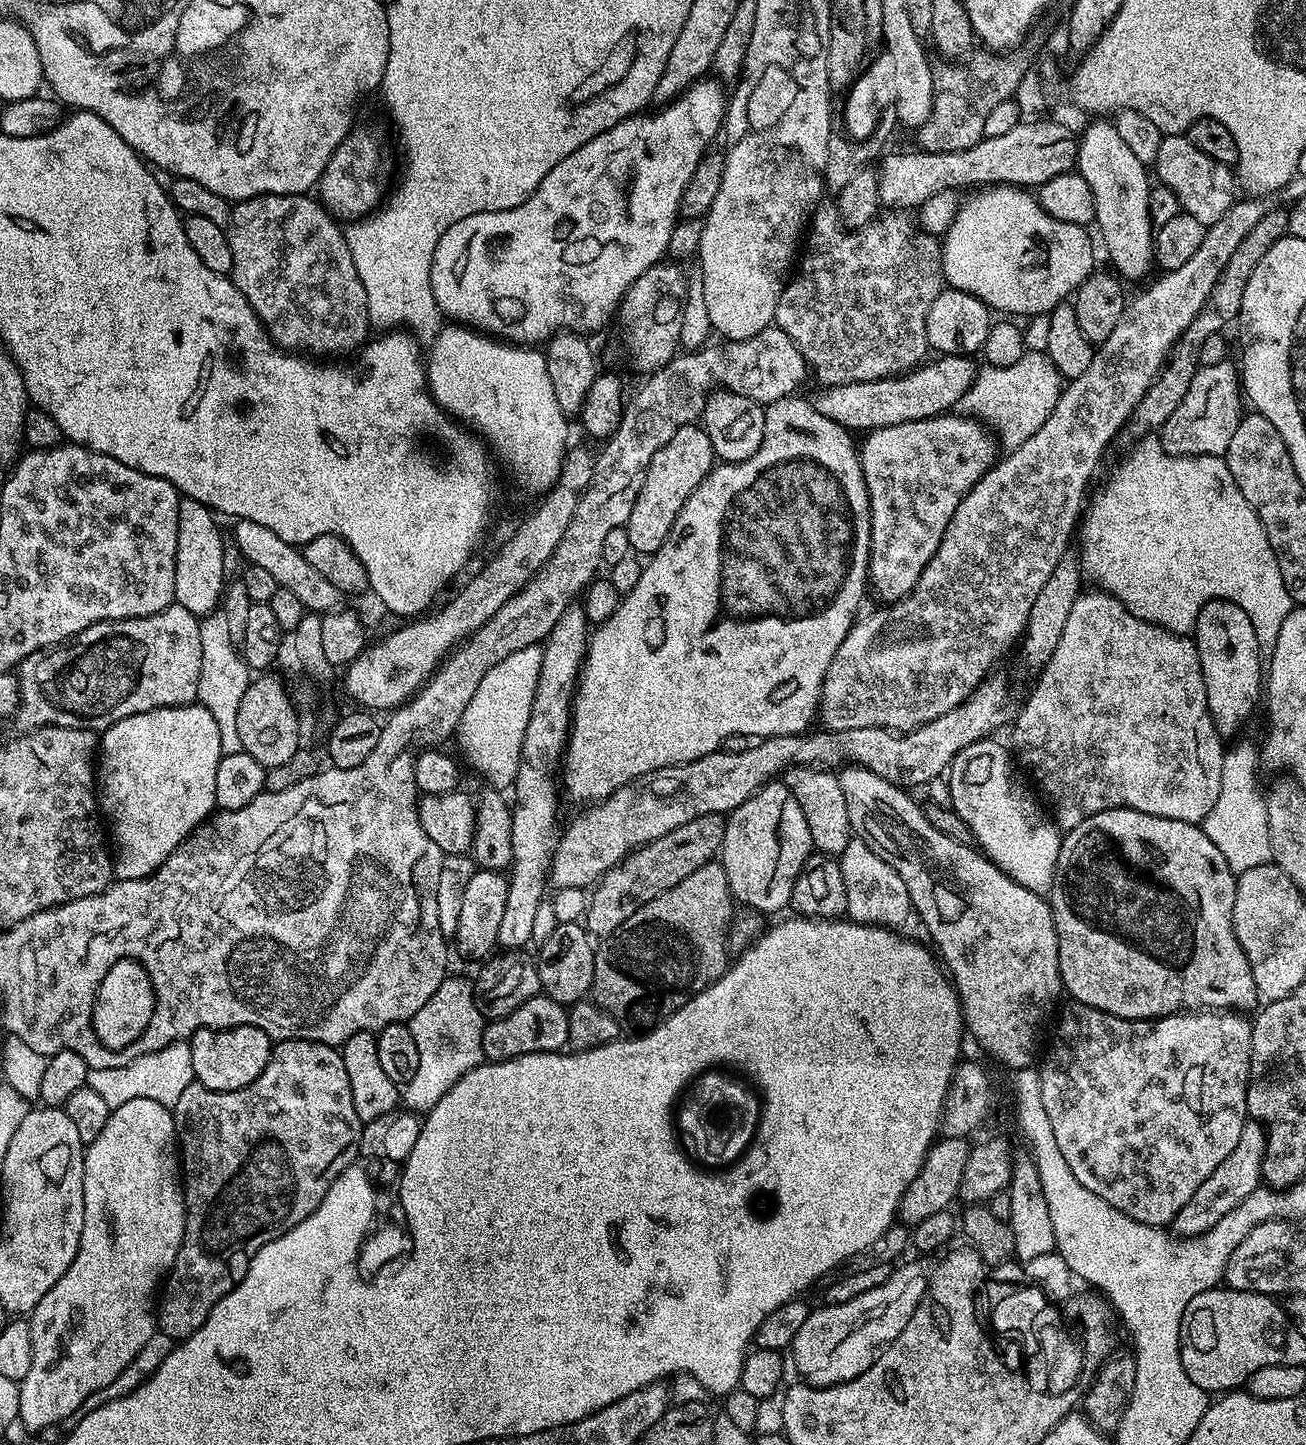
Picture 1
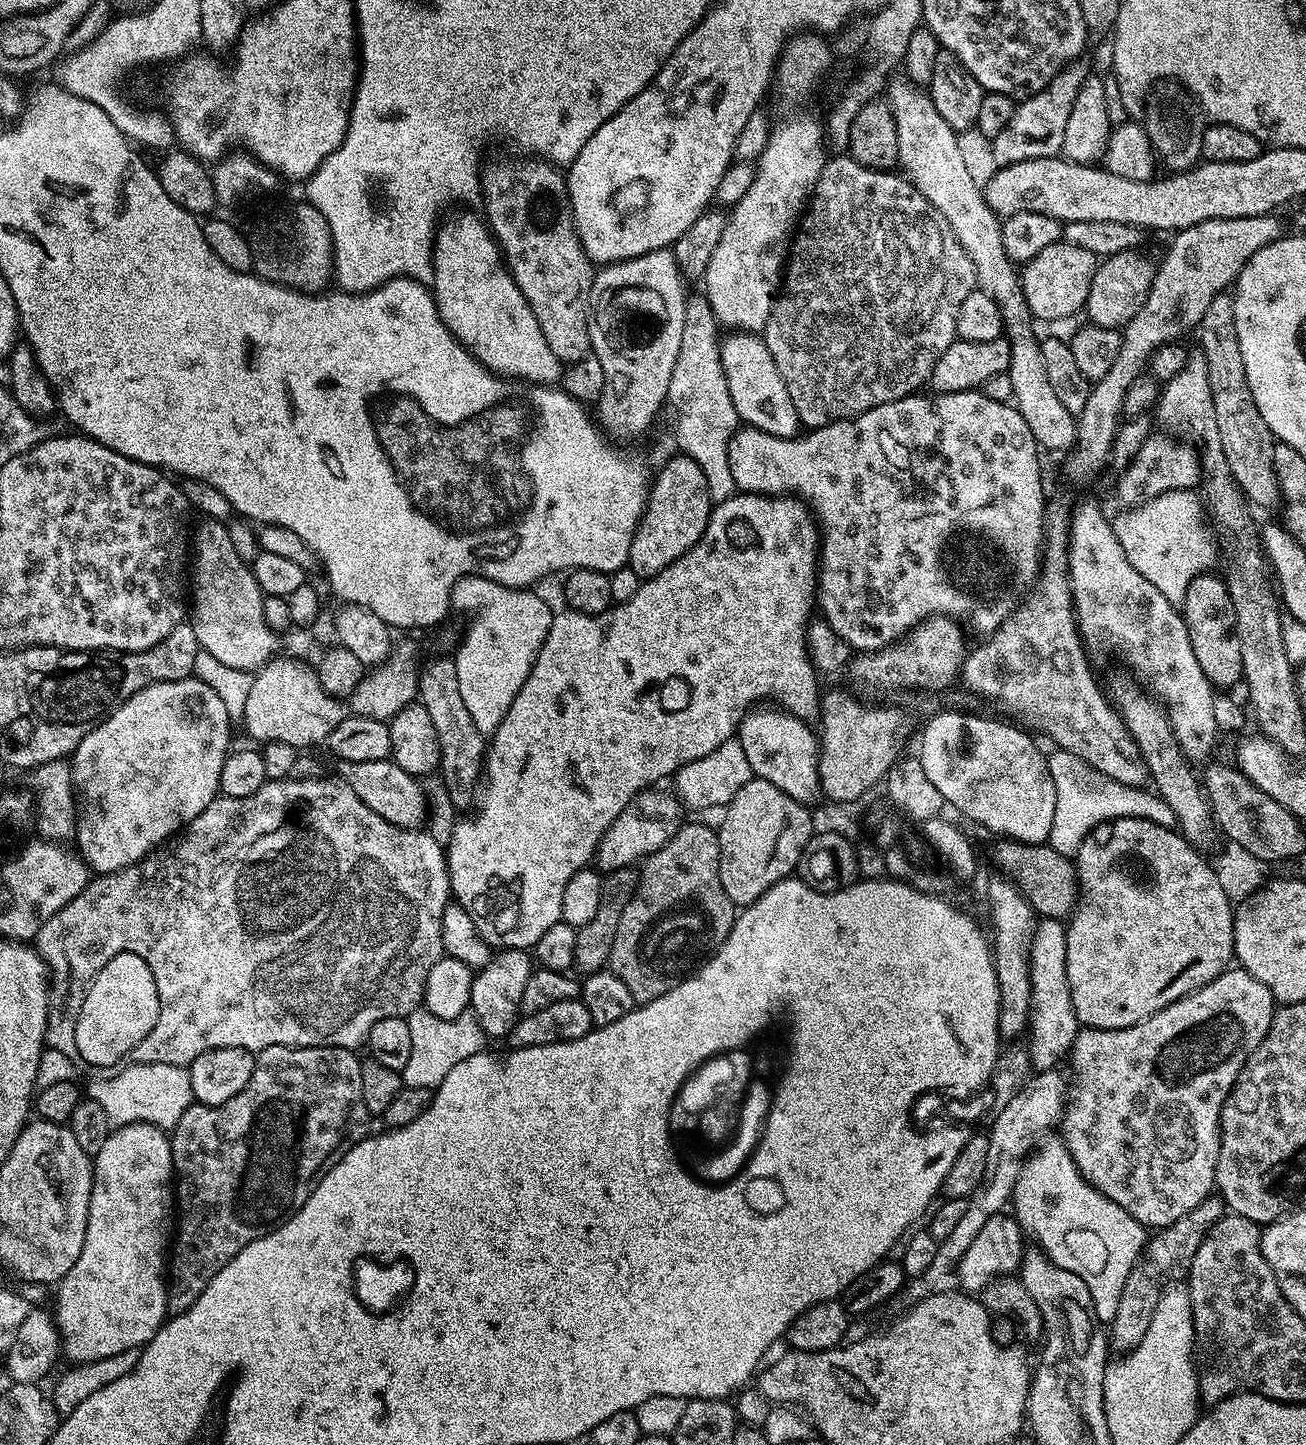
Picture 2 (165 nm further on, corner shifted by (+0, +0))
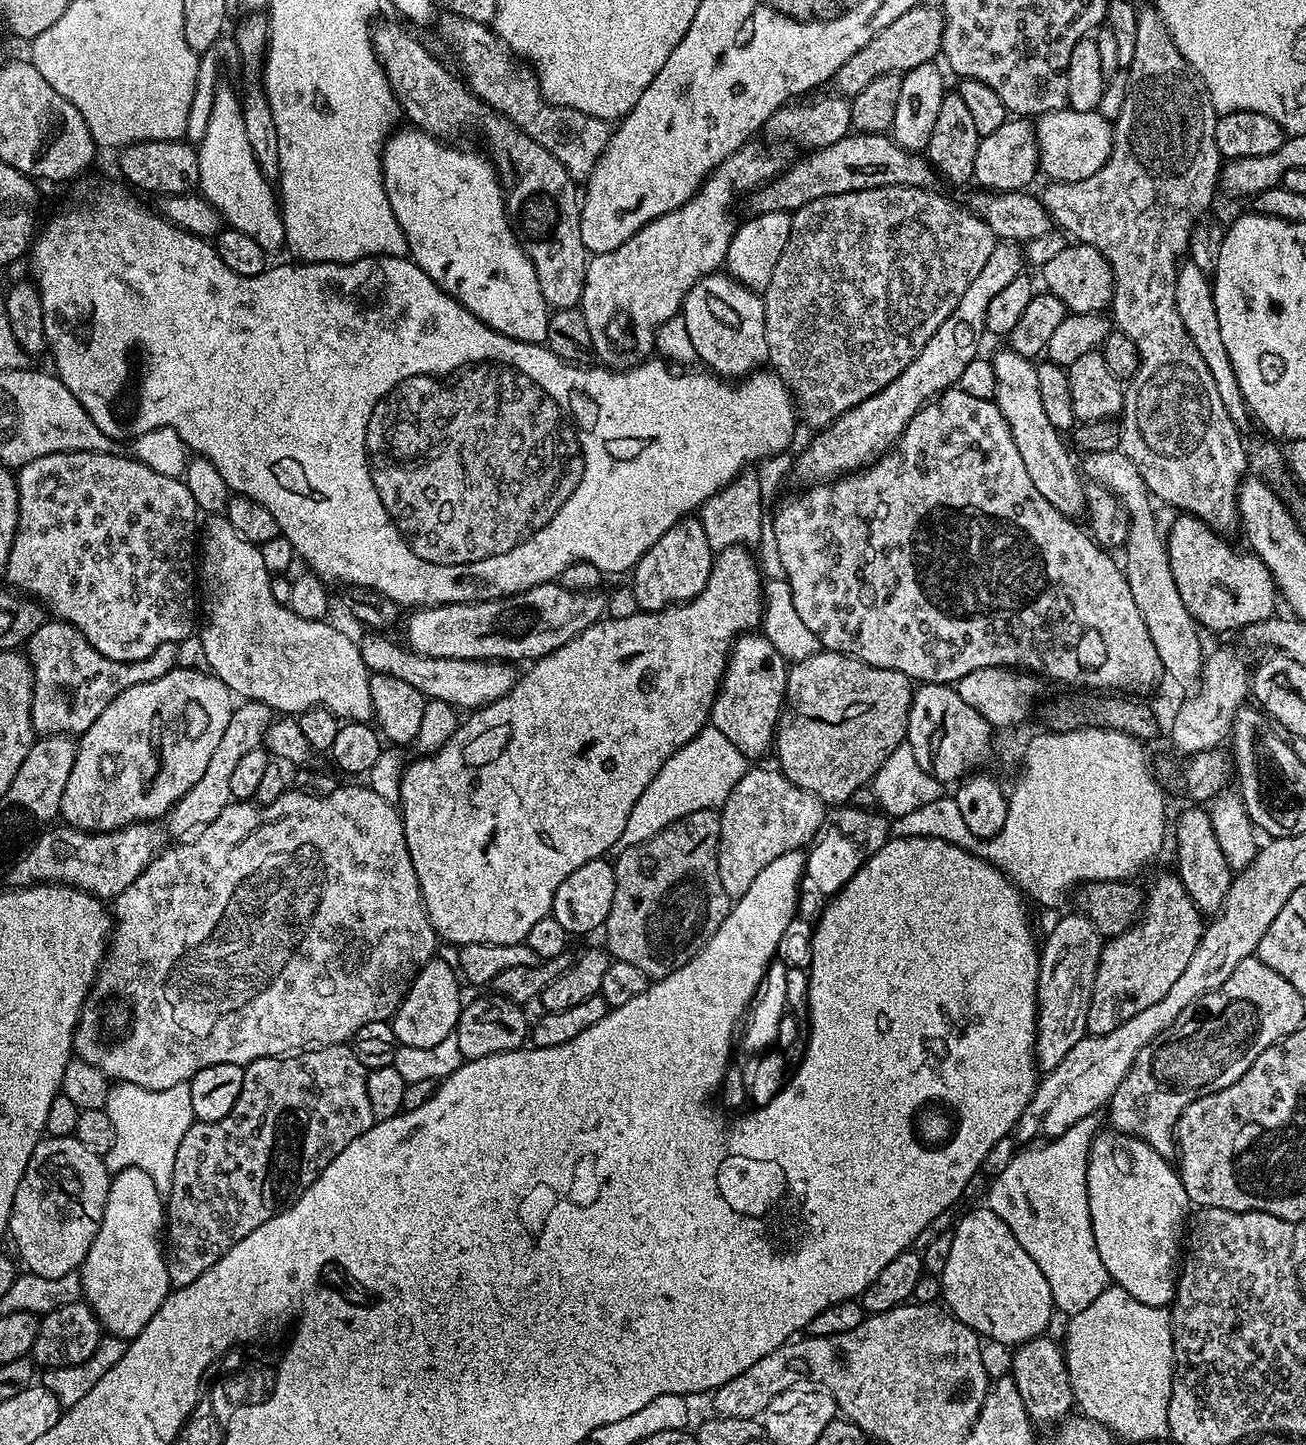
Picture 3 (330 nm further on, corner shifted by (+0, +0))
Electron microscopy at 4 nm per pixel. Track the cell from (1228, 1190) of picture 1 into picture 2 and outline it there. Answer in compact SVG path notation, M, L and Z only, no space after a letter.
M1213 1194L1198 1206L1194 1206L1194 1210L1190 1210L1190 1214L1178 1218L1178 1222L1174 1222L1170 1226L1159 1229L1153 1235L1156 1237L1153 1240L1151 1237L1147 1241L1140 1259L1132 1266L1132 1272L1122 1286L1118 1306L1111 1313L1110 1348L1113 1353L1127 1354L1135 1350L1142 1342L1146 1330L1150 1327L1150 1320L1154 1316L1156 1304L1160 1301L1160 1295L1173 1282L1183 1281L1187 1277L1188 1267L1192 1264L1198 1246L1204 1241L1204 1235L1220 1221L1225 1212L1223 1200L1219 1195Z

